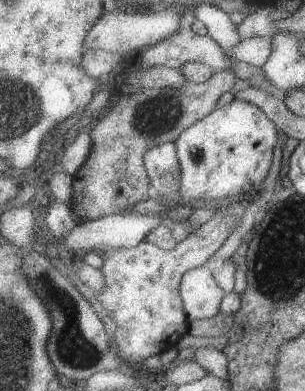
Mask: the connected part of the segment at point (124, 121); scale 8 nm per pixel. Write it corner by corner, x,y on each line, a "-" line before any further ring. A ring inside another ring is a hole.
227,69
215,72
214,77
206,83
188,82
182,85
182,89
145,89
132,97
121,96
118,105
111,112
103,113
95,122
95,126
92,126
93,148
87,161
74,175
75,189
71,205
78,219
87,222
110,214
130,211
129,208
134,208
137,203
152,198
154,187
146,165
148,151
160,147
163,143
178,141
186,129
210,115
222,95
226,95
228,91
233,92
238,81
238,73

